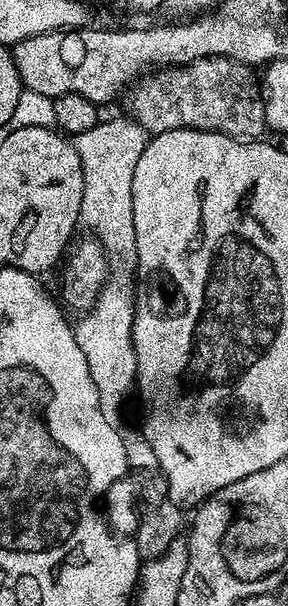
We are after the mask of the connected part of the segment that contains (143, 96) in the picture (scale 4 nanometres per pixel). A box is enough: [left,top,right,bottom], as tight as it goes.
[131,56,269,140]

